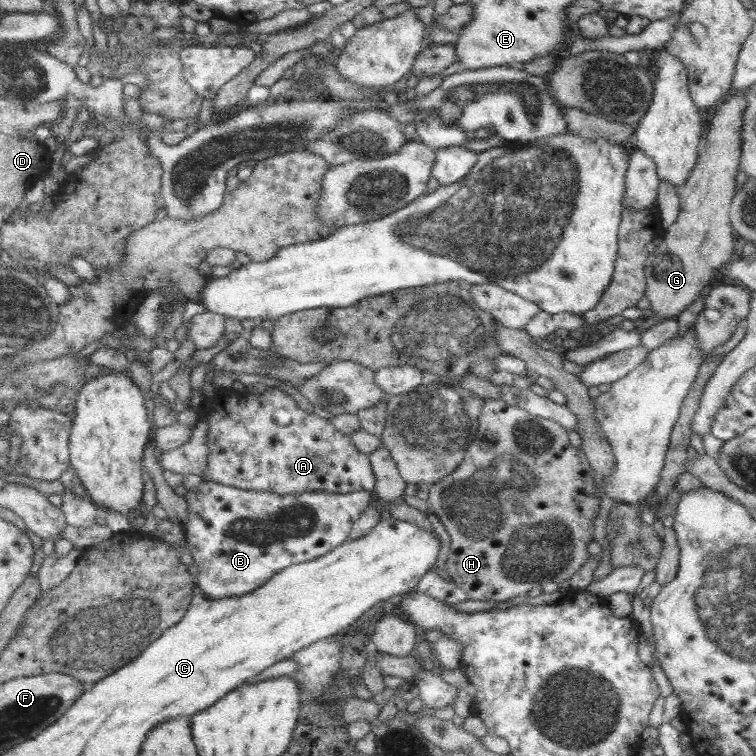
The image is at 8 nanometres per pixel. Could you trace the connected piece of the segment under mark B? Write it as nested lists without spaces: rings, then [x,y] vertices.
[[[212,480],[203,481],[199,488],[184,491],[189,503],[189,518],[183,526],[186,546],[192,552],[197,567],[197,586],[212,599],[240,597],[259,589],[289,566],[315,560],[329,554],[351,537],[353,523],[373,502],[369,491],[347,494],[304,492],[277,494],[273,491],[245,490],[225,486]]]

